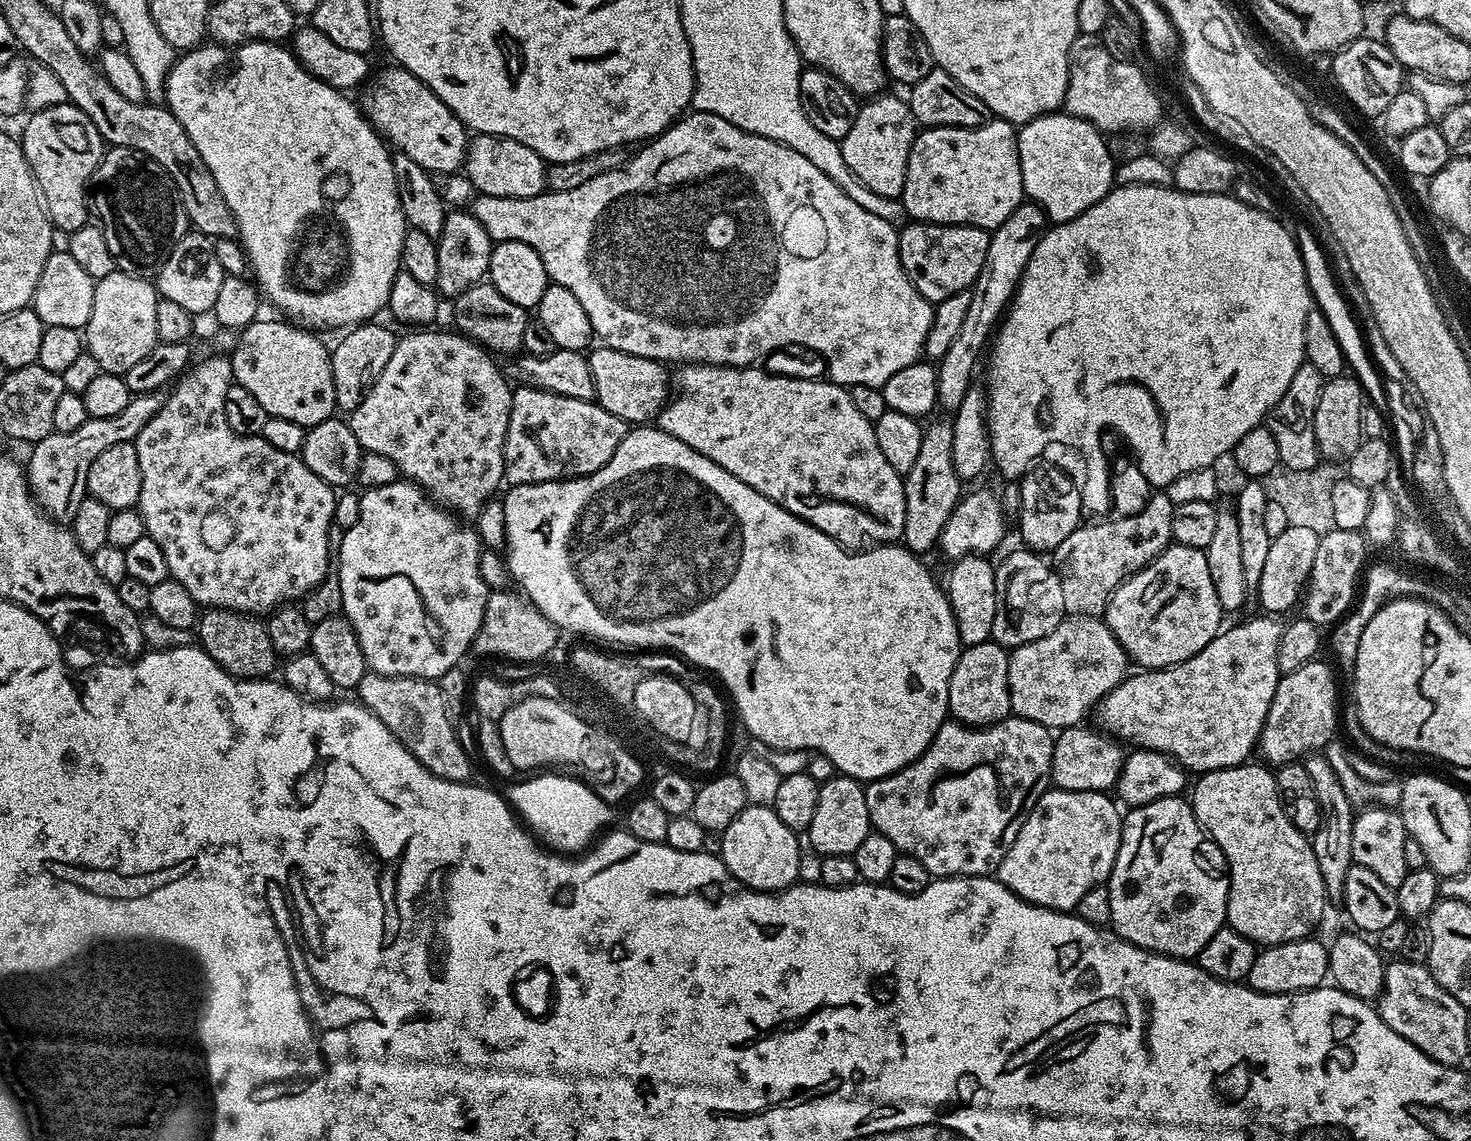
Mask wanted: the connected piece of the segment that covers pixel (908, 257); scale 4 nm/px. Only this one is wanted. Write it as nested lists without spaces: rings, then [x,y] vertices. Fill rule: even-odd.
[[[908,222],[899,229],[900,261],[906,274],[929,302],[967,292],[984,270],[989,233],[970,224],[926,224]]]

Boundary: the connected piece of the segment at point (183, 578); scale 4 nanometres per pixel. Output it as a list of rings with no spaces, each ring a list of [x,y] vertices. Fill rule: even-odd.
[[[224,355],[208,356],[205,360],[198,360],[175,381],[174,387],[167,393],[169,396],[163,397],[159,410],[142,426],[134,441],[138,450],[138,470],[142,470],[138,511],[142,514],[145,533],[154,538],[154,542],[166,556],[169,577],[186,586],[190,598],[194,598],[197,606],[204,610],[229,608],[231,612],[241,614],[271,614],[289,602],[303,601],[304,597],[313,592],[325,576],[329,575],[328,539],[331,538],[332,532],[334,533],[338,492],[331,484],[318,478],[318,474],[314,474],[314,470],[310,470],[310,466],[306,466],[299,455],[274,450],[274,446],[270,446],[270,442],[266,442],[263,435],[243,436],[230,430],[230,422],[226,422],[226,390],[234,382],[231,359]]]

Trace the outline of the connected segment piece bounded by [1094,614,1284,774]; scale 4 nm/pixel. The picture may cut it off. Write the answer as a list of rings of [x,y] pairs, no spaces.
[[[1259,615],[1245,624],[1225,627],[1207,646],[1198,650],[1194,658],[1186,662],[1169,668],[1140,670],[1137,676],[1125,676],[1121,684],[1114,686],[1095,705],[1094,713],[1105,728],[1103,731],[1125,745],[1161,752],[1192,774],[1233,768],[1245,763],[1251,757],[1248,755],[1257,747],[1274,690],[1282,675],[1276,659],[1284,624],[1275,615]]]

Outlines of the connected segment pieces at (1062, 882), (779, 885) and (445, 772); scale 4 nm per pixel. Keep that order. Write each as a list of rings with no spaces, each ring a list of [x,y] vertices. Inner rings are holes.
[[[1057,787],[1043,792],[1035,806],[1028,811],[1028,816],[1022,822],[1022,826],[1018,830],[1018,834],[1014,838],[1012,845],[1004,850],[1004,856],[1000,859],[1000,864],[994,873],[995,879],[1000,880],[1002,886],[1009,888],[1012,893],[1018,898],[1025,900],[1027,904],[1036,904],[1039,908],[1049,908],[1055,912],[1072,912],[1078,906],[1078,902],[1082,902],[1082,896],[1086,894],[1088,890],[1101,887],[1112,872],[1114,858],[1118,854],[1120,829],[1122,827],[1122,812],[1116,809],[1115,803],[1117,804],[1117,801],[1113,799],[1111,795],[1103,792],[1067,792]]]
[[[749,804],[734,822],[730,822],[730,826],[724,828],[721,840],[719,857],[739,884],[756,892],[781,892],[800,880],[798,862],[802,845],[796,841],[799,840],[797,833],[778,818],[775,808],[766,804]]]
[[[367,672],[354,689],[359,703],[371,710],[385,726],[410,750],[410,754],[426,766],[438,778],[454,782],[473,779],[472,760],[456,737],[456,728],[448,717],[448,704],[444,701],[441,685],[434,680],[423,680],[413,676],[383,676]]]

